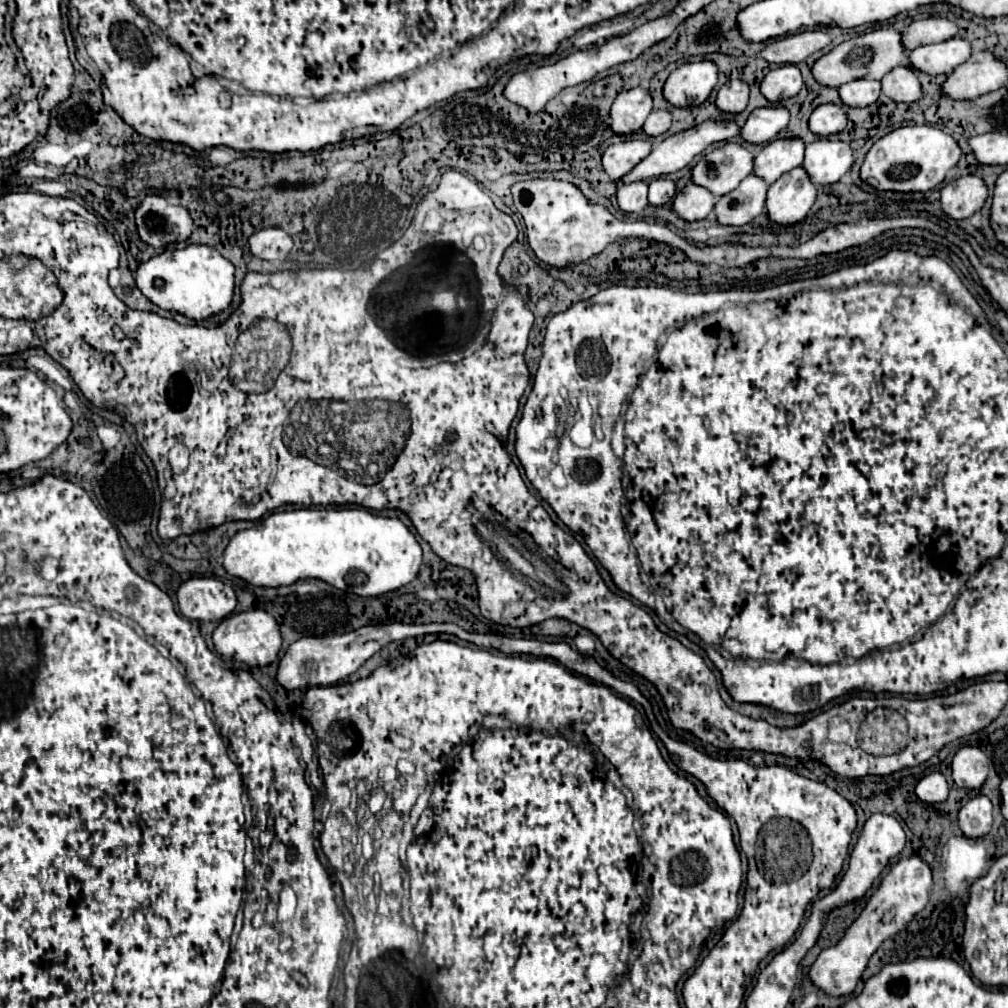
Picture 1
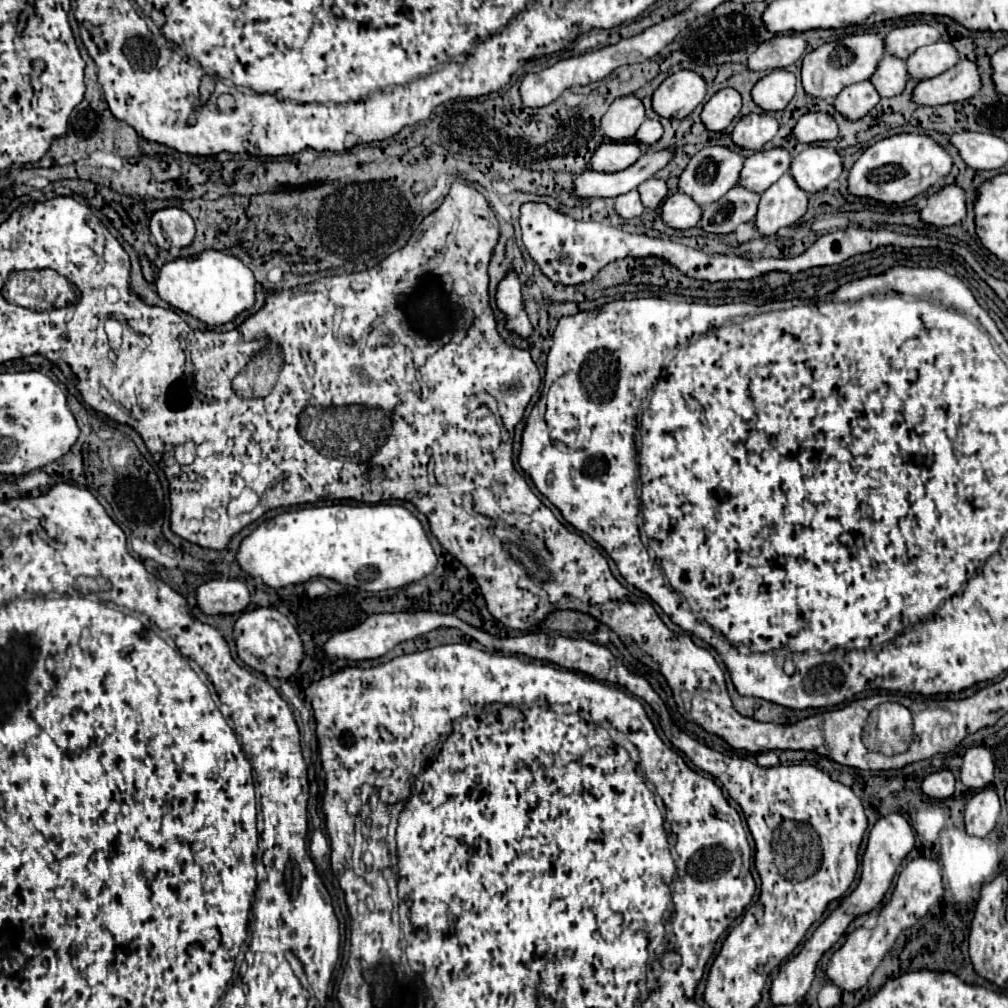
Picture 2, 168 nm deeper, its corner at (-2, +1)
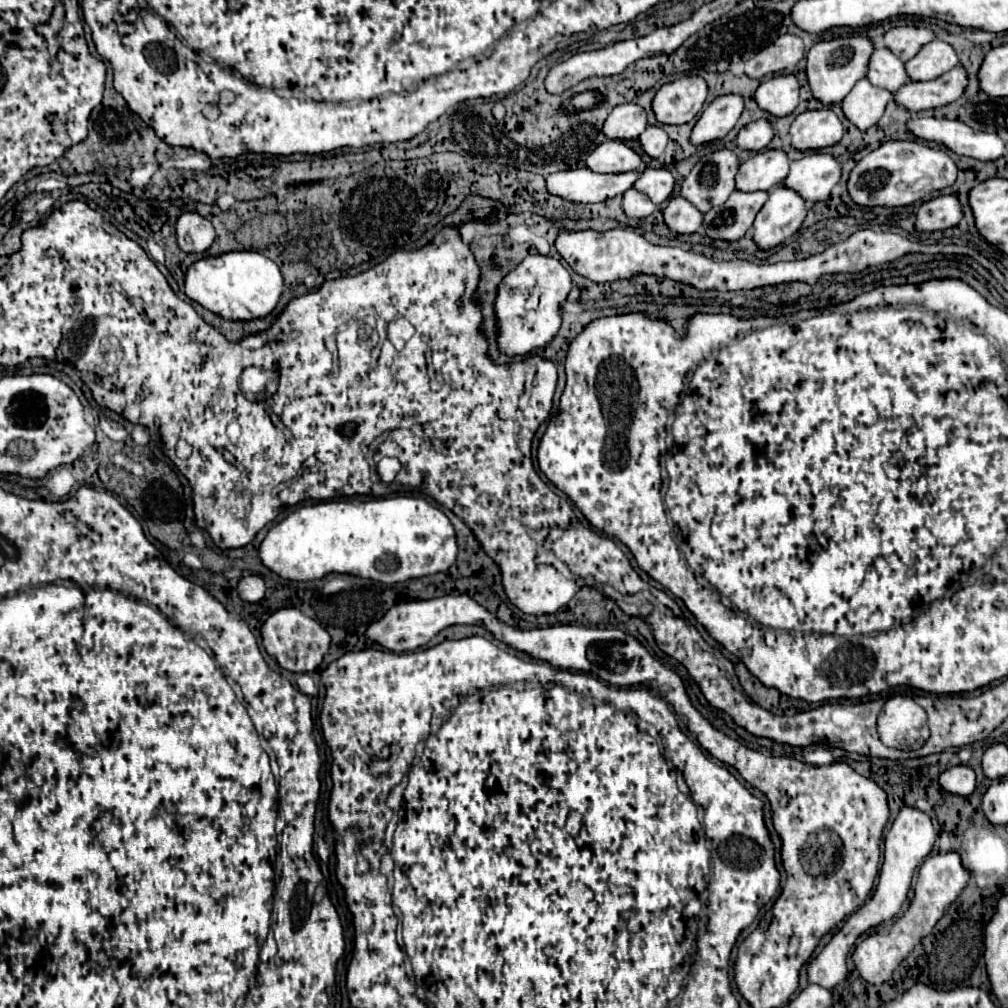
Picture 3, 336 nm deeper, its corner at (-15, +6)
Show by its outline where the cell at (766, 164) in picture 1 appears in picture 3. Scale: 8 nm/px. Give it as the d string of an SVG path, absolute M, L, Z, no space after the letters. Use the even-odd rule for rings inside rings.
M764 149L744 161L736 173L736 189L750 191L770 191L780 185L790 169L790 159L784 151Z

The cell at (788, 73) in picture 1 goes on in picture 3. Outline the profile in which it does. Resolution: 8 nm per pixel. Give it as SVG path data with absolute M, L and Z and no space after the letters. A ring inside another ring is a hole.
M776 75L760 83L756 103L774 117L790 115L798 105L798 79L794 75Z

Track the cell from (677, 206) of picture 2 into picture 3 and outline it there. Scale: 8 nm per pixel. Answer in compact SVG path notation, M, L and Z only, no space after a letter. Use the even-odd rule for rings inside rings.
M682 197L670 199L670 203L662 211L662 215L664 215L664 223L668 225L668 229L672 233L682 233L682 235L694 233L702 225L702 213Z

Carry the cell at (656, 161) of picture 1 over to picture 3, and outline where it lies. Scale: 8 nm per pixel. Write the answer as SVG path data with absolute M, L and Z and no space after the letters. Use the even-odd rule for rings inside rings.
M582 167L576 171L558 171L546 177L546 191L576 203L600 203L628 191L640 171L620 175L600 175Z

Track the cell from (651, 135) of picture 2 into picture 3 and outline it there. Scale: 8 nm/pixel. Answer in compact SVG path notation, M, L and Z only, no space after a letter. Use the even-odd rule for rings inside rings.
M648 127L640 137L638 137L642 151L650 157L650 159L660 159L666 143L668 143L668 135L664 133L662 127Z

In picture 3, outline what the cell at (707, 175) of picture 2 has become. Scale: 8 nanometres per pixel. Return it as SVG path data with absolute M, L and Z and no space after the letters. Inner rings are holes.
M728 149L704 155L684 179L680 195L700 213L708 213L712 207L722 205L736 189L734 177L738 165L738 157Z

